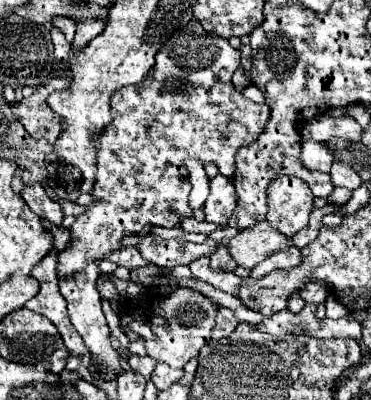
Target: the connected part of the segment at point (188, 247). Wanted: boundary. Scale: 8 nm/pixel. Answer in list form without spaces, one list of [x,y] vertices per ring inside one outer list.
[[[146,235],[146,239],[138,245],[138,251],[142,257],[150,263],[156,263],[158,267],[176,267],[176,265],[188,265],[196,255],[210,255],[216,249],[218,241],[208,239],[202,245],[180,241],[180,239],[156,239],[152,235]]]

